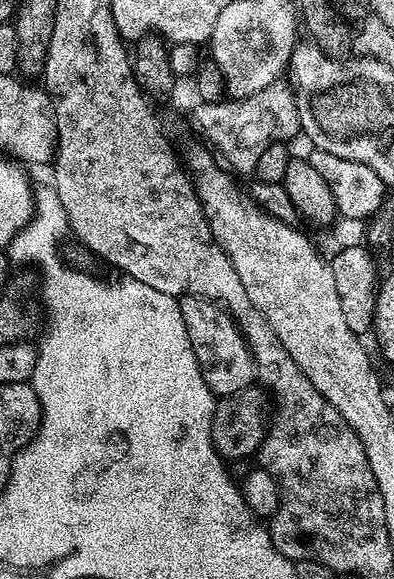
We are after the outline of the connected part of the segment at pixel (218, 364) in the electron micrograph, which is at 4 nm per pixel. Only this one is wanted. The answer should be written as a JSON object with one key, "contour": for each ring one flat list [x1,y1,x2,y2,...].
{"contour":[[185,295,179,298,179,303,194,355,213,394,217,398,229,397,243,389,253,388,258,381,256,360,236,317,217,302,199,295]]}

